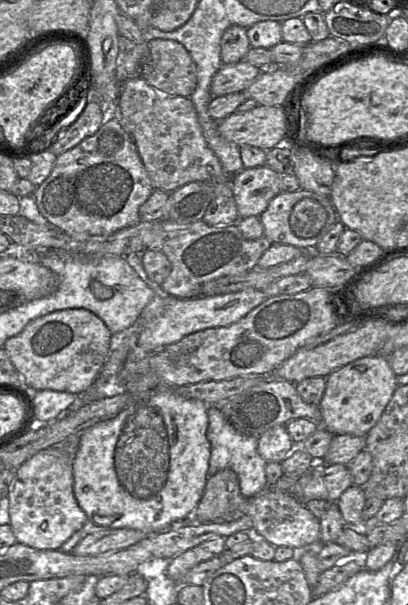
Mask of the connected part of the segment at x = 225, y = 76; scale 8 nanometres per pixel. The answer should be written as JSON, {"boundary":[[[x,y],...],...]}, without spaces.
{"boundary":[[[242,60],[238,63],[222,65],[212,78],[210,93],[219,97],[245,91],[261,74],[259,67]]]}

